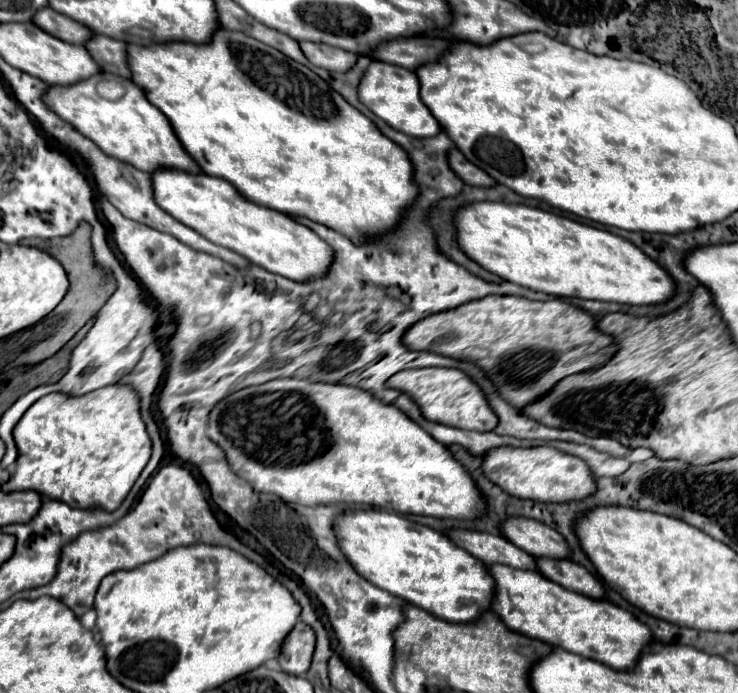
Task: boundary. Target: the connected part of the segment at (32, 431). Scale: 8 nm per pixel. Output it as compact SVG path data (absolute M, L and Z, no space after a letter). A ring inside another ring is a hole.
M112 384L84 396L68 396L60 392L48 394L24 412L14 426L14 440L18 446L16 472L2 486L4 492L36 490L38 494L56 498L74 508L102 506L108 512L124 502L152 454L152 440L140 416L140 396L130 384Z

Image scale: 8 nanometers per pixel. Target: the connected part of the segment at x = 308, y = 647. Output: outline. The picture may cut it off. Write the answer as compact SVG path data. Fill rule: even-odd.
M298 622L294 630L290 632L290 636L286 638L284 648L278 656L280 668L294 676L306 674L306 670L310 668L312 656L314 656L314 646L316 646L314 630L308 624Z

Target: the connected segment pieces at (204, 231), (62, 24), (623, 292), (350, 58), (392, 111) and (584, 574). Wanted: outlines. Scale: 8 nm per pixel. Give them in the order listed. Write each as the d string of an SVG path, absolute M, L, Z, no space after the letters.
M180 170L154 172L152 182L156 202L176 220L194 228L210 242L224 246L244 256L248 262L288 280L308 282L312 278L328 276L328 268L334 260L332 246L288 214L248 202L230 182L208 174L192 176Z
M52 8L40 10L34 16L34 24L40 26L44 32L52 34L54 38L60 38L60 40L70 42L70 44L84 44L94 36L94 32L88 26L84 26L84 24L52 10Z
M474 202L460 210L456 228L458 242L472 260L500 278L536 292L630 306L664 304L676 294L674 278L626 238L540 208Z
M300 42L300 48L304 56L314 64L330 72L348 72L358 56L354 52L346 52L340 48L332 48L326 44L316 44L316 42Z
M372 60L368 70L364 72L364 78L360 82L360 100L382 120L386 120L392 128L416 136L416 138L430 138L436 136L442 128L434 114L428 110L426 104L422 104L420 98L420 82L416 72L406 70L402 66L386 64L380 60Z
M538 560L538 570L540 574L544 574L548 580L560 584L562 588L568 588L572 592L596 598L596 600L604 600L606 598L606 590L604 586L598 582L598 578L594 578L586 568L582 568L580 564L572 562L572 560Z

